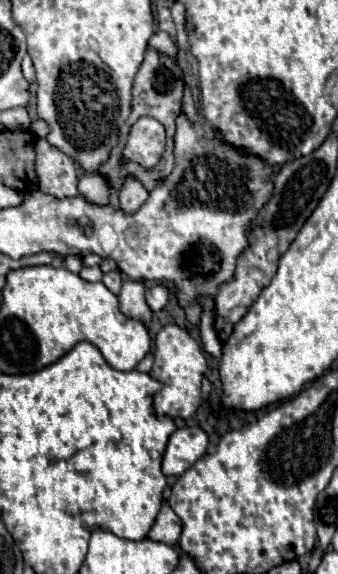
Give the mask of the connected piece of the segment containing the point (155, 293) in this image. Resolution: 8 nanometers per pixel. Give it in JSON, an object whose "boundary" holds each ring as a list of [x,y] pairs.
{"boundary":[[[155,284],[155,286],[147,288],[145,298],[147,298],[149,308],[151,308],[153,312],[157,312],[157,310],[161,310],[161,308],[167,304],[167,300],[169,300],[169,290],[167,290],[163,284]]]}

